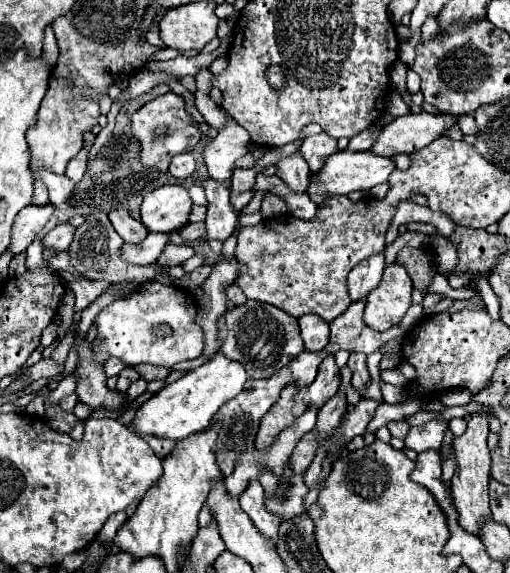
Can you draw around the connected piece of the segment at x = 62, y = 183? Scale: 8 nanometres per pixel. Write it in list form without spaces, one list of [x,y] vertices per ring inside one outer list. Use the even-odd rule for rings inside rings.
[[[33,170],[35,180],[41,180],[49,190],[49,200],[53,206],[59,206],[75,188],[75,182],[71,182],[67,176],[51,174],[49,170]]]

